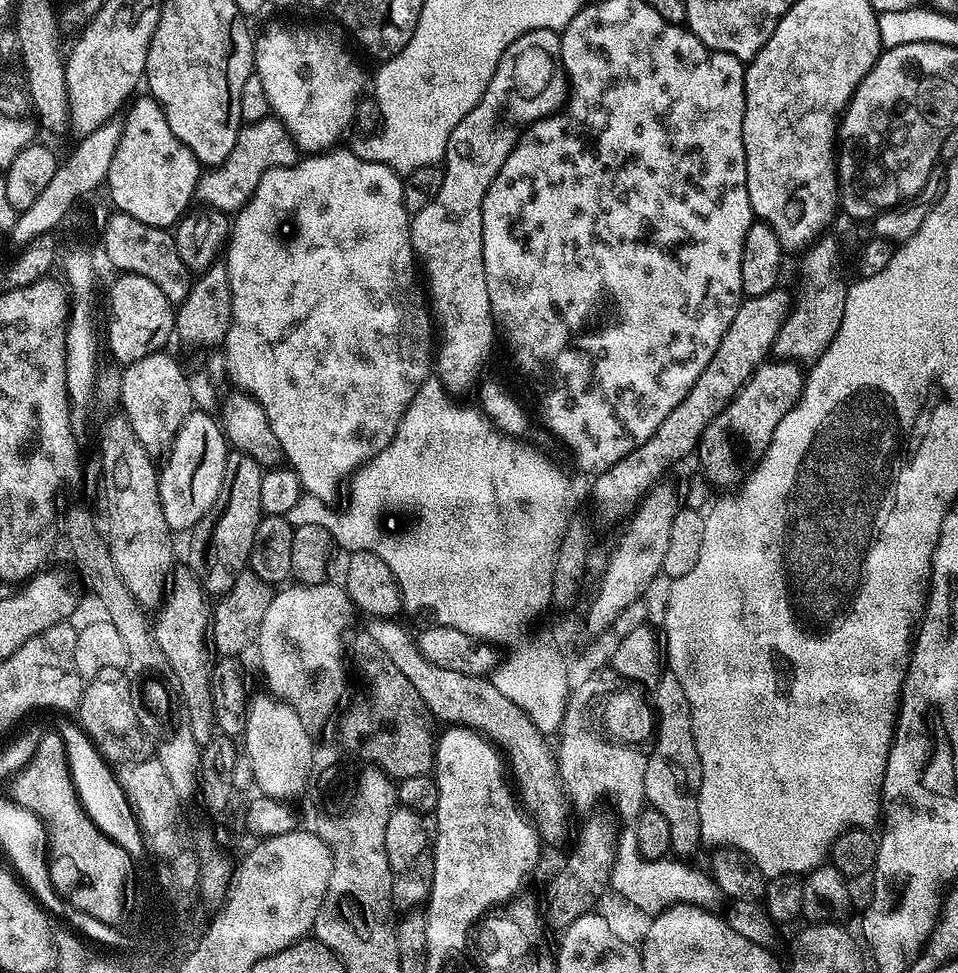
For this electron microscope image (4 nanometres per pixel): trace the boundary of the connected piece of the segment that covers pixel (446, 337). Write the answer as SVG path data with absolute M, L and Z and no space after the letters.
M549 28L522 34L502 54L498 70L494 70L494 78L490 78L490 86L486 86L486 94L482 94L478 106L474 106L474 110L470 110L470 114L466 114L466 118L462 118L462 122L454 126L454 134L450 134L450 142L444 151L442 190L434 194L434 202L430 202L430 206L411 217L412 250L423 275L424 272L428 275L426 296L438 329L434 372L449 394L468 392L481 383L480 375L492 356L492 343L498 340L498 329L492 319L490 290L486 290L482 250L482 202L486 198L486 190L490 190L490 182L494 182L498 170L502 170L502 162L506 162L510 150L514 150L514 146L520 141L521 134L536 120L543 120L544 117L561 111L569 96L570 85L568 77L564 75L564 64L560 60L559 35Z

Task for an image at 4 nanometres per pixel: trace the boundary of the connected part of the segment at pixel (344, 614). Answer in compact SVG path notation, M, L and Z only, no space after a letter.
M293 583L292 588L281 587L273 595L270 607L262 618L254 645L255 651L260 651L260 668L268 679L267 691L289 704L301 719L302 726L311 734L318 734L327 726L328 719L337 715L336 707L344 696L344 635L352 624L354 605L347 591L339 583L332 583Z

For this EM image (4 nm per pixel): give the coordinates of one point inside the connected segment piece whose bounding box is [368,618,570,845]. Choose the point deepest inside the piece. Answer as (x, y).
(463, 700)

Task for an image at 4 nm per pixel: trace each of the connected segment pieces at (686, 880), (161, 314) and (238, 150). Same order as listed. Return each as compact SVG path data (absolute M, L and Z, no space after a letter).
M624 834L619 837L616 845L616 861L612 871L611 891L617 892L624 900L629 900L640 912L645 912L645 917L651 918L658 913L664 912L668 908L673 908L675 904L689 904L695 908L707 908L709 910L719 909L719 904L725 903L724 891L712 880L707 871L699 872L696 868L691 868L691 863L681 862L676 858L665 858L662 860L644 860L636 850L636 842L631 835Z
M129 272L115 278L117 280L108 292L108 348L120 366L127 366L138 362L138 358L161 351L164 343L173 339L176 313L166 294L162 294L150 278Z
M275 115L253 124L244 124L238 138L234 142L234 150L226 154L221 164L209 167L196 183L195 199L201 205L216 208L220 212L235 214L243 208L244 203L254 194L258 182L262 182L262 174L271 168L281 168L295 164L298 159L298 149L292 135L286 130L281 120Z

